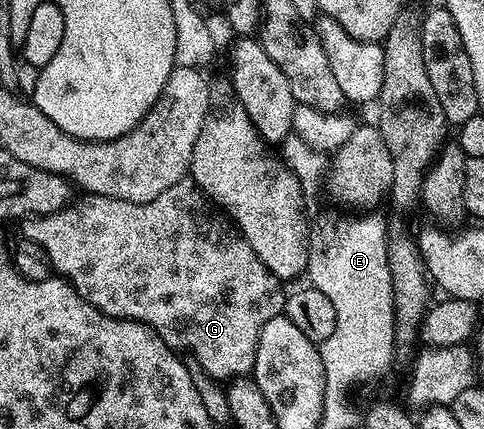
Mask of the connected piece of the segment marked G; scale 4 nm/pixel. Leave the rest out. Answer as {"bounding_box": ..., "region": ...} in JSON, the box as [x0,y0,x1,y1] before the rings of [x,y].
{"bounding_box":[21,178,284,382],"region":[[[185,178],[181,182],[169,186],[169,190],[165,190],[165,194],[153,198],[153,202],[145,202],[144,204],[125,202],[108,196],[88,195],[83,199],[87,200],[72,199],[67,207],[51,212],[47,216],[28,215],[22,221],[22,224],[24,223],[23,232],[21,232],[22,239],[37,242],[37,246],[44,248],[52,269],[62,279],[74,284],[75,289],[81,294],[81,298],[85,298],[97,310],[101,310],[106,316],[115,316],[119,320],[136,320],[149,325],[173,349],[184,350],[183,348],[188,348],[186,351],[195,356],[197,362],[201,362],[201,366],[205,366],[205,370],[213,379],[227,382],[234,377],[254,373],[257,346],[265,322],[284,315],[284,285],[266,268],[265,263],[261,262],[261,258],[254,253],[253,248],[235,224],[204,195],[202,189],[191,179]]]}

